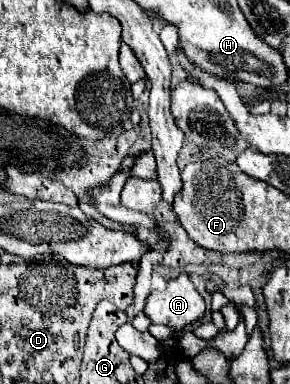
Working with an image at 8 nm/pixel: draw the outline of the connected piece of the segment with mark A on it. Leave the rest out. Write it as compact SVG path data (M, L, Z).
M180 274L178 278L168 280L164 290L152 290L144 304L144 314L150 318L152 324L166 324L174 330L190 328L192 322L204 316L204 310L206 310L206 304L186 274Z

